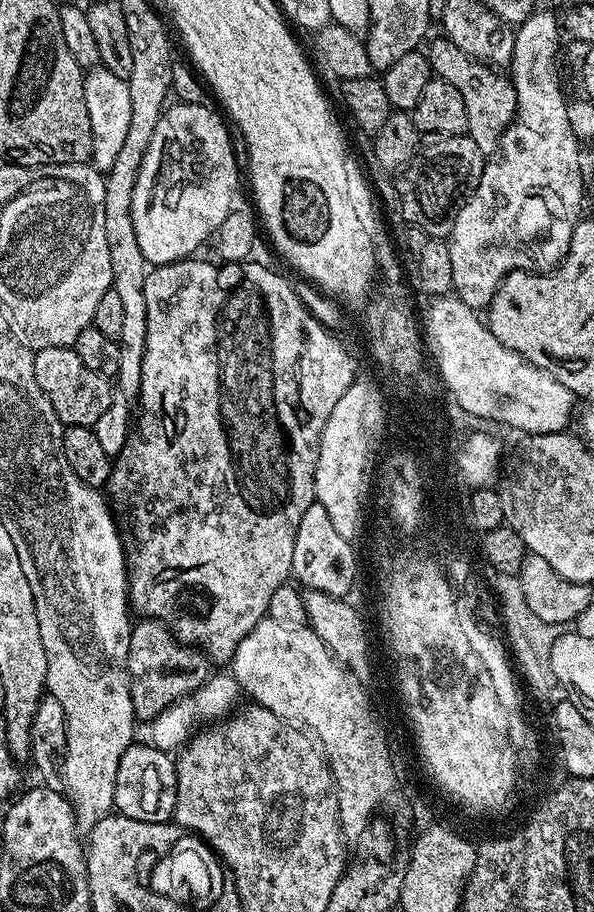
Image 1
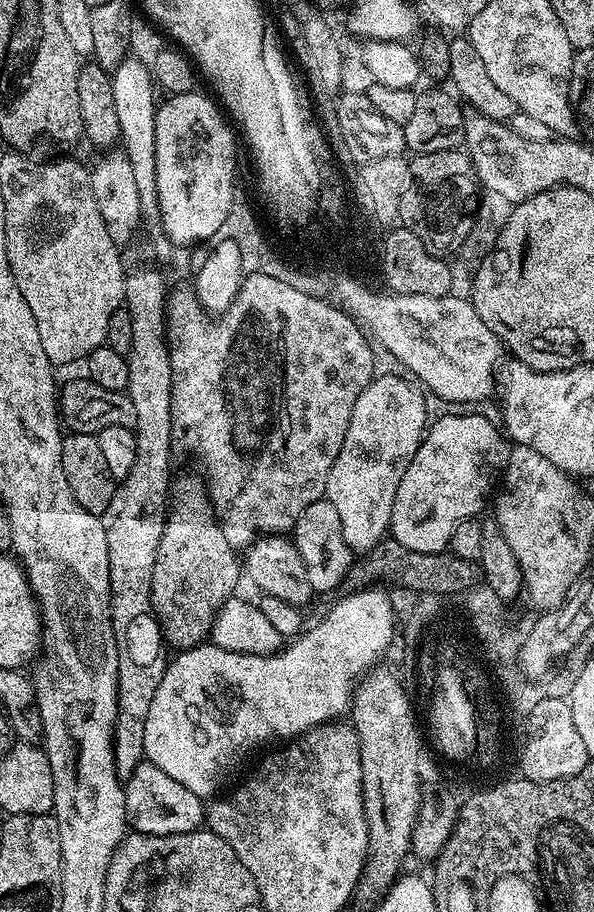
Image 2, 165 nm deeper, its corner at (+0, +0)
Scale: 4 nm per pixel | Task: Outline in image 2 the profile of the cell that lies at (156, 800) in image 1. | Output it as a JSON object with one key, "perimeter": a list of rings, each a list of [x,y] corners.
{"perimeter":[[[142,762],[130,773],[123,785],[124,815],[132,832],[141,832],[147,836],[173,836],[197,831],[206,816],[206,804],[195,796],[182,782],[174,782],[166,770]]]}

